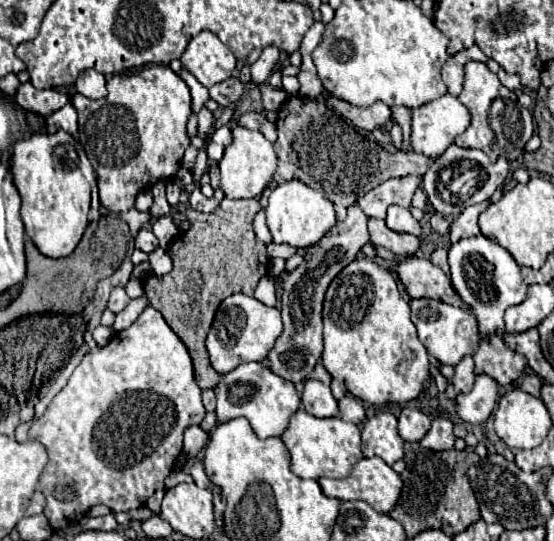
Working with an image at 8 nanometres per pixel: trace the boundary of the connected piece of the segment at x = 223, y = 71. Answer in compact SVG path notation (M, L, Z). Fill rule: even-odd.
M200 31L188 43L180 61L204 87L226 81L236 69L234 53L210 31Z

